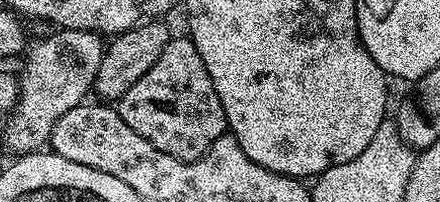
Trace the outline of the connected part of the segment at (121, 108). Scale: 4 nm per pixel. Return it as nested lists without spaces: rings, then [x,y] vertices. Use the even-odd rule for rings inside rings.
[[[170,39],[163,54],[159,54],[159,62],[155,62],[155,66],[151,66],[151,70],[147,70],[147,74],[143,74],[143,78],[139,78],[139,82],[135,82],[131,90],[121,96],[116,109],[123,122],[127,122],[127,126],[131,126],[135,134],[147,138],[151,146],[155,146],[163,154],[171,154],[177,160],[188,162],[205,155],[216,140],[226,135],[227,125],[223,102],[219,102],[219,94],[215,94],[215,86],[207,74],[207,66],[203,66],[203,58],[199,58],[199,50],[192,39],[184,39]]]

